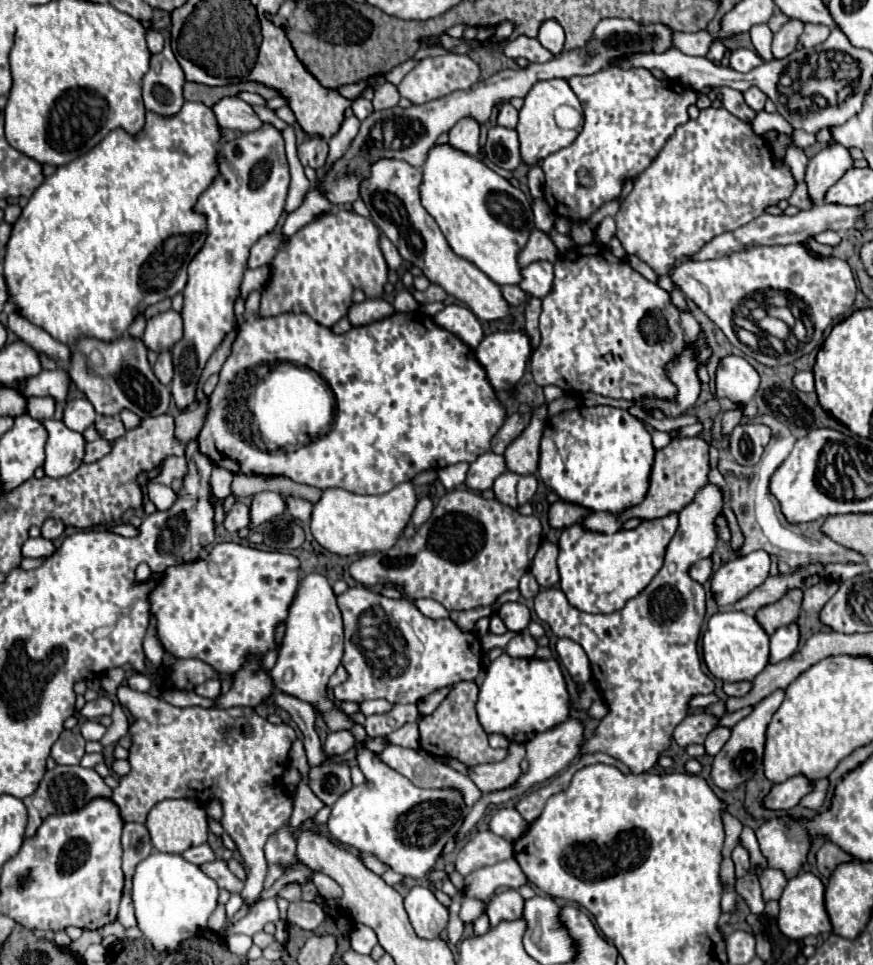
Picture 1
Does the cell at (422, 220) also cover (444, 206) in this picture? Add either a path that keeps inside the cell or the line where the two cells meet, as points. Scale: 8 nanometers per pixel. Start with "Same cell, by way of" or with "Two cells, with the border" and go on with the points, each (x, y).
Two cells, with the border (422, 174), (422, 186), (419, 188), (422, 205), (434, 217), (435, 222), (438, 223), (438, 227), (442, 230), (448, 245), (452, 249)

